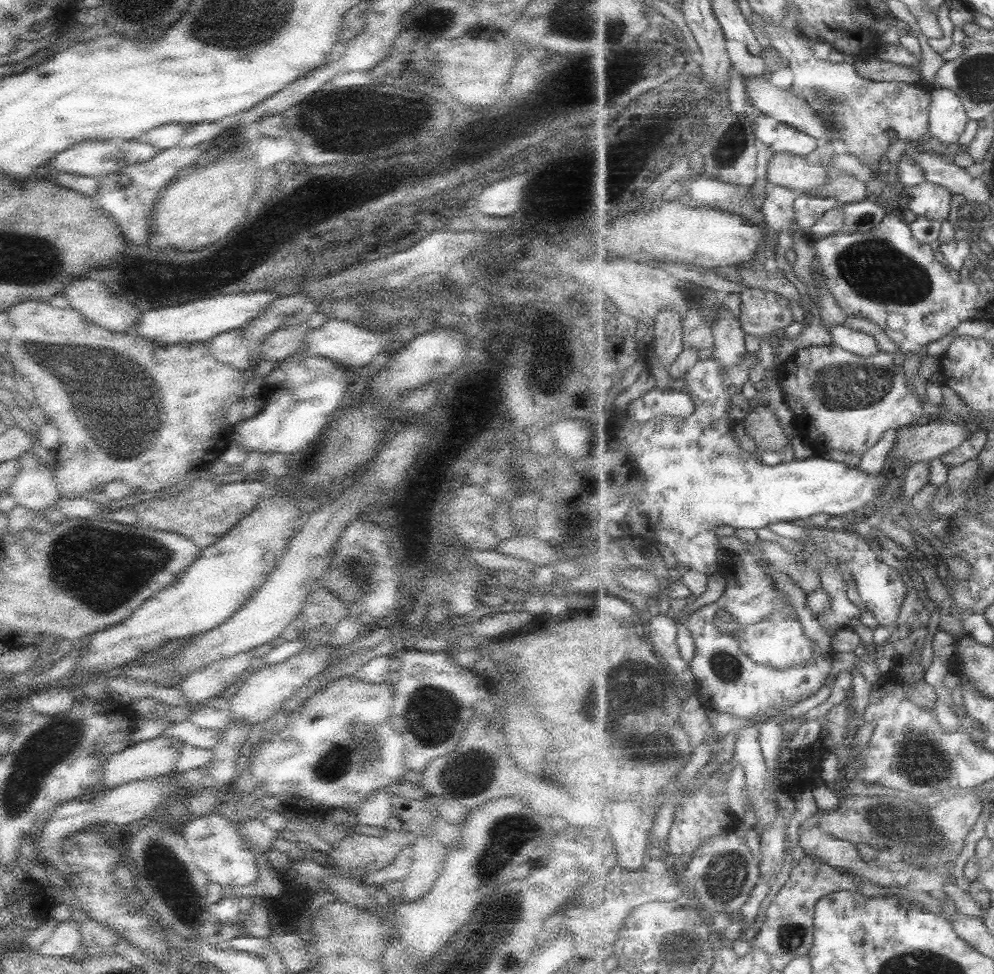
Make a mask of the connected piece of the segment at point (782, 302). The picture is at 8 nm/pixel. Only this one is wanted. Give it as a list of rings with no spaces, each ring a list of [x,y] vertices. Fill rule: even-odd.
[[[747,287],[741,296],[741,321],[747,334],[768,338],[796,322],[792,302],[766,289]]]

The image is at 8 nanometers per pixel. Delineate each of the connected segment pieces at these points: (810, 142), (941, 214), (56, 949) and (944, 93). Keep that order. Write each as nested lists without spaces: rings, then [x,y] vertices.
[[[780,124],[777,127],[778,137],[771,148],[773,152],[792,152],[798,156],[810,156],[820,146],[821,142],[815,136],[806,134],[795,127]]]
[[[930,181],[918,186],[901,186],[902,197],[910,198],[908,209],[918,218],[924,216],[939,222],[949,222],[955,194],[944,186]]]
[[[70,918],[58,922],[52,935],[37,950],[42,956],[70,956],[82,941],[80,923]]]
[[[952,88],[933,89],[933,93],[930,132],[944,144],[956,144],[971,119],[962,96]]]

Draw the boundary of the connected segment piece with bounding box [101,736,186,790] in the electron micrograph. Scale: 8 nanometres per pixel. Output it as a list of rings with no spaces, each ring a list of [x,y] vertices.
[[[158,736],[154,740],[132,744],[132,747],[129,746],[122,752],[108,756],[101,767],[107,790],[134,780],[148,780],[174,772],[180,755],[179,751],[184,748],[184,744],[186,743],[178,738]]]

